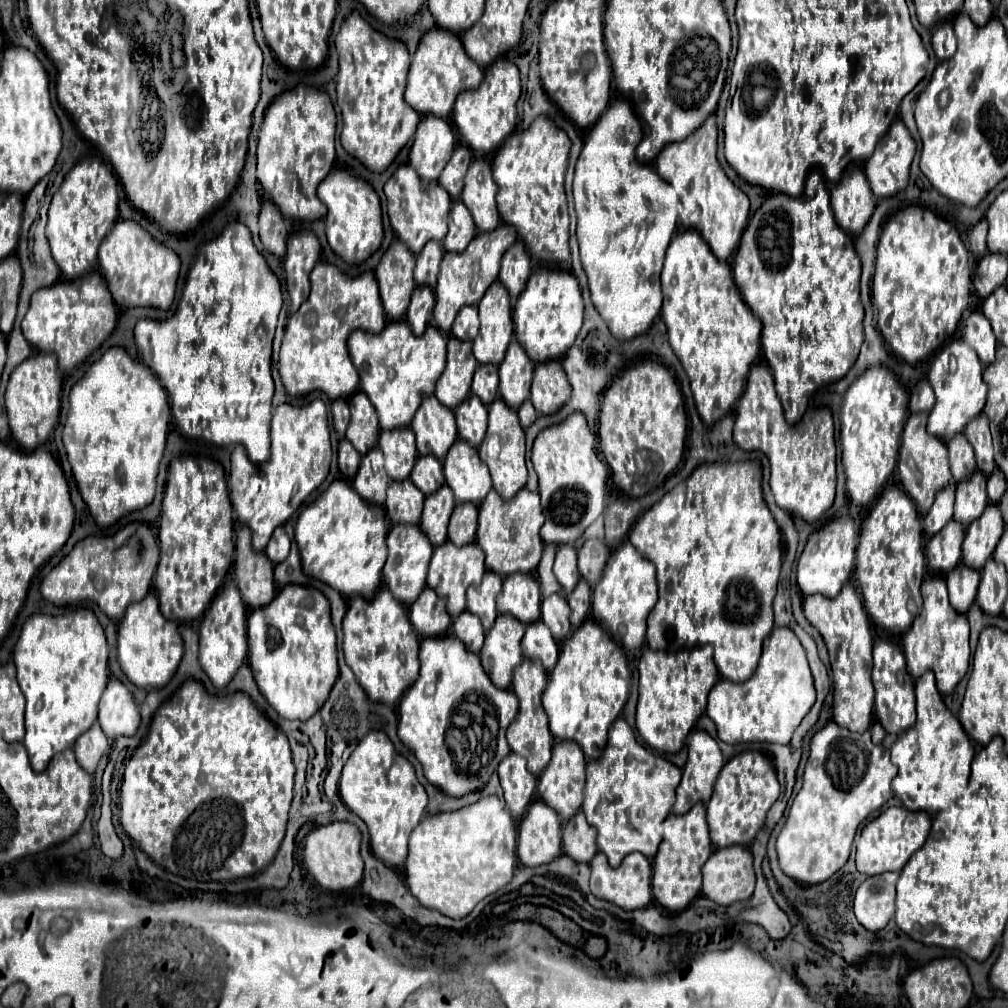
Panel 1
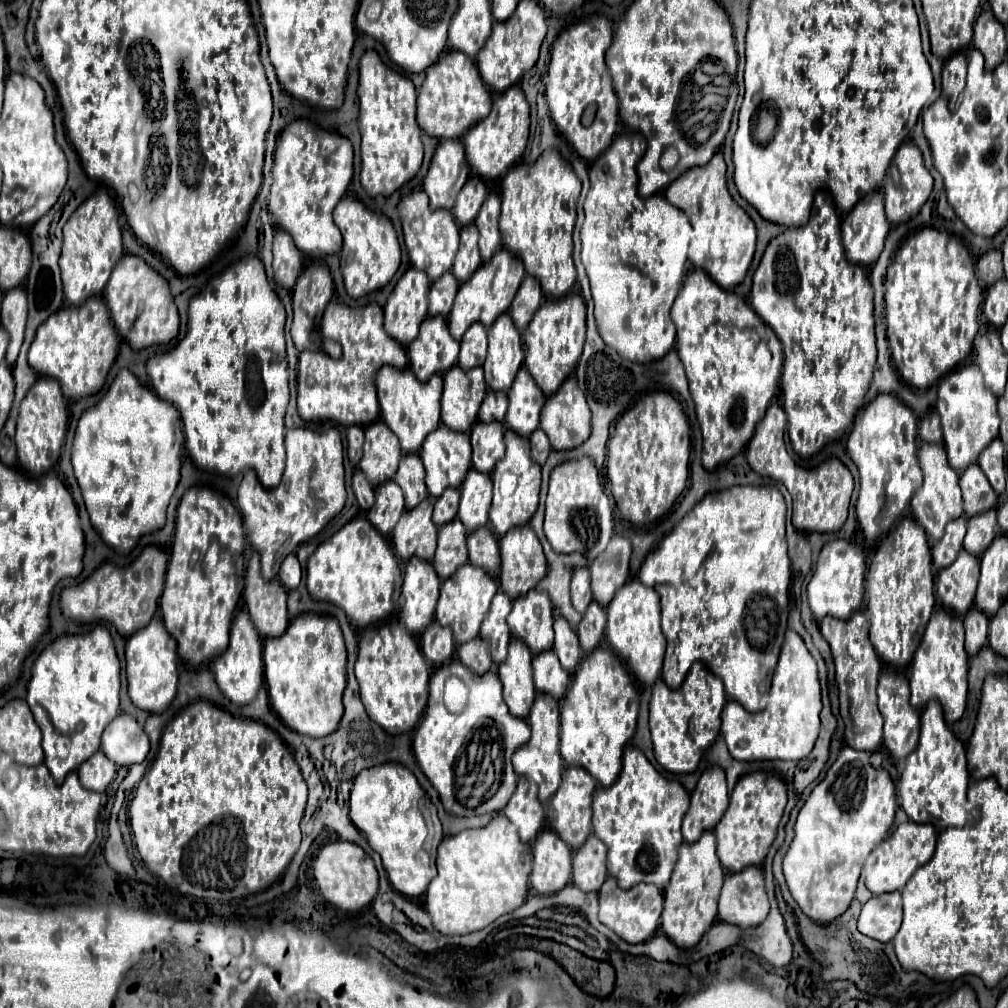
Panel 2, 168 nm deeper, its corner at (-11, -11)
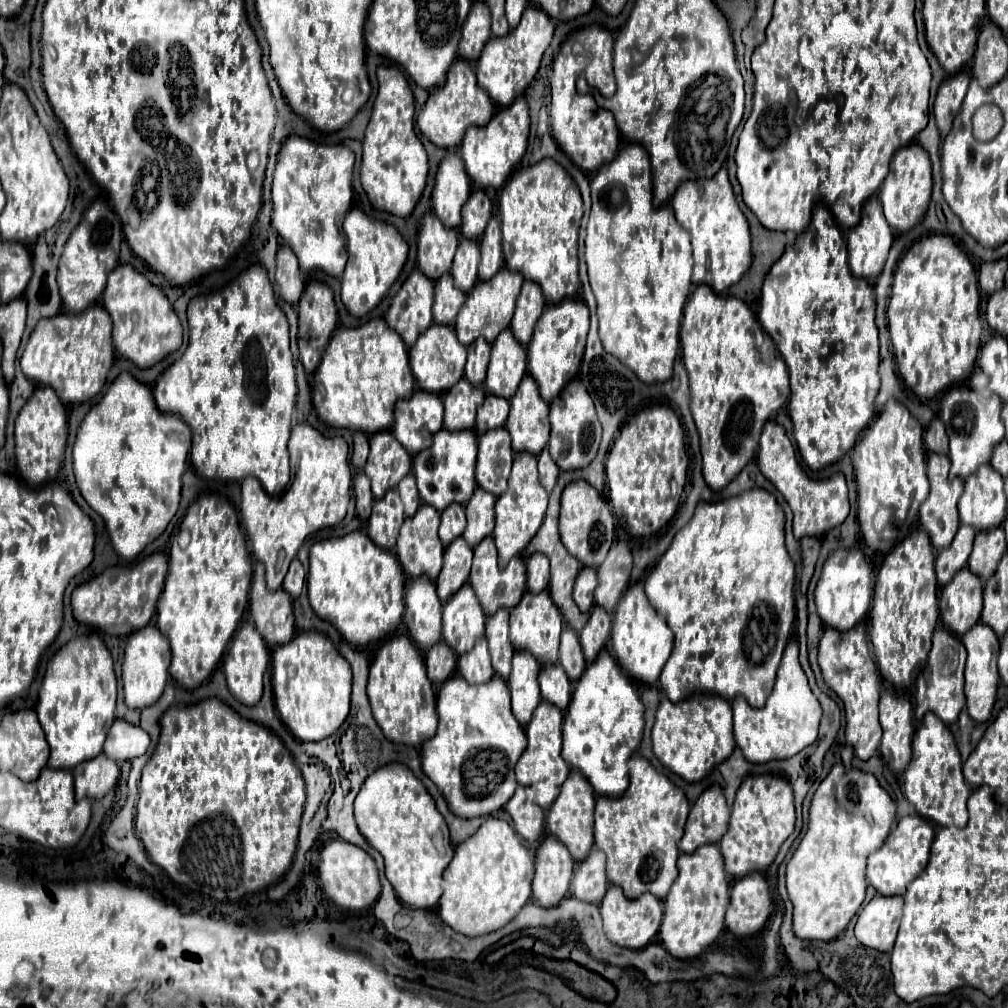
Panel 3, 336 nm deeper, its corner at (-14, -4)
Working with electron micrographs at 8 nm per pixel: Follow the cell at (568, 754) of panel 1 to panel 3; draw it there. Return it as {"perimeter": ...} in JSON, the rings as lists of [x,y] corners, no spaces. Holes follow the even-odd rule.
{"perimeter":[[[571,771],[567,781],[563,783],[559,797],[553,801],[547,813],[547,831],[569,849],[575,861],[583,861],[593,847],[593,807],[595,807],[593,797],[595,797],[595,791],[591,789],[591,785],[587,785],[587,779],[583,777],[583,773]]]}

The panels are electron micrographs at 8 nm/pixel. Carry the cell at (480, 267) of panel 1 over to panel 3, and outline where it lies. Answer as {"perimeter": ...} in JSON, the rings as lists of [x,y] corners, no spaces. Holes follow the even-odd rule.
{"perimeter":[[[501,267],[495,277],[487,279],[487,281],[477,281],[475,287],[467,293],[463,309],[459,311],[459,317],[455,319],[455,333],[457,333],[459,341],[463,345],[469,345],[477,337],[485,337],[489,343],[493,343],[495,337],[505,327],[509,327],[521,285],[523,285],[523,277],[519,277],[519,273],[511,273],[505,267]]]}

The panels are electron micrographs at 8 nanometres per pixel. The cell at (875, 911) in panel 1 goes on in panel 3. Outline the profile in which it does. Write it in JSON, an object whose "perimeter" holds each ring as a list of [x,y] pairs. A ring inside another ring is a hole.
{"perimeter":[[[875,895],[859,913],[855,937],[877,951],[891,951],[903,913],[903,897]]]}

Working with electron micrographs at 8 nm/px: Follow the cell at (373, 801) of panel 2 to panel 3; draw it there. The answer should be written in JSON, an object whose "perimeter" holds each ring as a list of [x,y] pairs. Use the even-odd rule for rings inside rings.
{"perimeter":[[[389,763],[363,781],[355,799],[355,821],[363,837],[383,855],[387,879],[401,903],[413,909],[435,907],[441,897],[441,875],[453,857],[453,843],[433,797],[407,765]]]}

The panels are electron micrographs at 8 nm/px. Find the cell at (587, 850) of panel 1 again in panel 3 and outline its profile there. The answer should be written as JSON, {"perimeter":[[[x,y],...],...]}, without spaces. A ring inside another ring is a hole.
{"perimeter":[[[593,847],[591,853],[577,863],[575,877],[571,881],[571,895],[581,901],[601,903],[607,887],[609,887],[609,881],[605,875],[603,851]]]}

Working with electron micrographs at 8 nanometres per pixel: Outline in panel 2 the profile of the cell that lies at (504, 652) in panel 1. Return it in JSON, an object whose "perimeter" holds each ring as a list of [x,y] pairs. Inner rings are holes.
{"perimeter":[[[512,640],[508,646],[508,658],[498,668],[498,676],[504,686],[504,700],[516,718],[526,718],[536,698],[536,690],[532,688],[530,662],[532,654],[528,648],[524,648],[520,640]]]}

